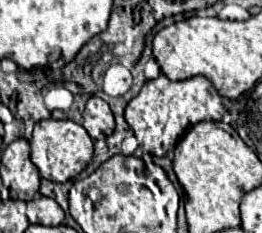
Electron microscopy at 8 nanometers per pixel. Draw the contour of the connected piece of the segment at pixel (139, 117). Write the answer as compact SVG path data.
M160 75L158 79L144 83L140 93L128 103L124 117L126 123L132 127L142 151L162 157L176 147L188 127L200 121L220 121L224 113L226 109L222 105L222 97L214 89L210 79L192 77L186 81L170 81L166 75Z

